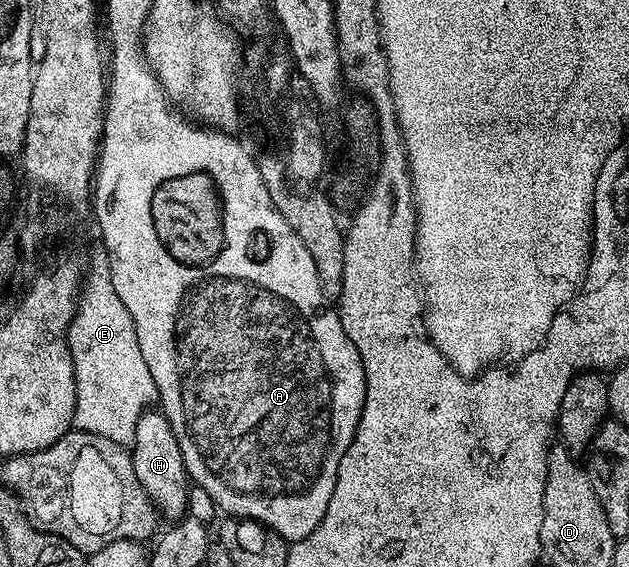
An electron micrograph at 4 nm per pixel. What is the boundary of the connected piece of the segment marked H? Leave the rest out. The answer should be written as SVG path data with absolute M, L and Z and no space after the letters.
M146 411L135 424L135 437L131 446L131 456L135 467L135 479L153 502L162 518L181 519L189 507L191 482L183 463L183 451L179 451L179 439L171 431L171 423L160 411Z

